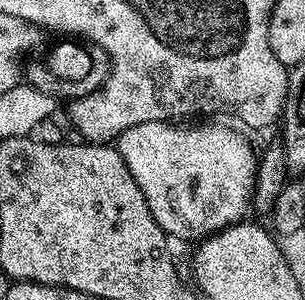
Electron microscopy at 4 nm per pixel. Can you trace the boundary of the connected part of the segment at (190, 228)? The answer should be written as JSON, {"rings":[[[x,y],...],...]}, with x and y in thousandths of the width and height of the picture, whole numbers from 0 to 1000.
{"rings":[[[459,410],[380,460],[387,513],[459,610],[518,753],[561,793],[633,810],[731,763],[728,657],[774,653],[780,617],[830,620],[839,580],[820,483],[774,433],[741,417],[649,413],[662,410]]]}

